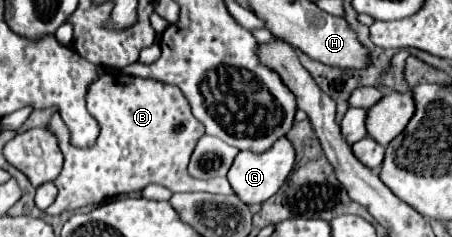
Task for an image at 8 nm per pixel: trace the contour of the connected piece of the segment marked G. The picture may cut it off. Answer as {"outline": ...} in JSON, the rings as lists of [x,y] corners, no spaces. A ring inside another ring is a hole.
{"outline":[[[279,138],[267,152],[255,154],[255,152],[239,152],[231,170],[229,170],[229,182],[235,190],[235,194],[245,202],[245,204],[263,204],[269,200],[279,188],[285,184],[287,176],[291,174],[295,164],[295,150],[289,138]]]}

